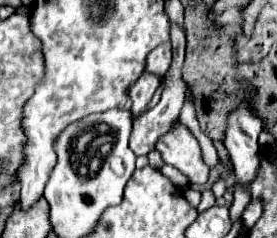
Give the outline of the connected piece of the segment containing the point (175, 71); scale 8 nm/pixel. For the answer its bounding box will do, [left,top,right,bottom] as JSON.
[130,23,186,157]

